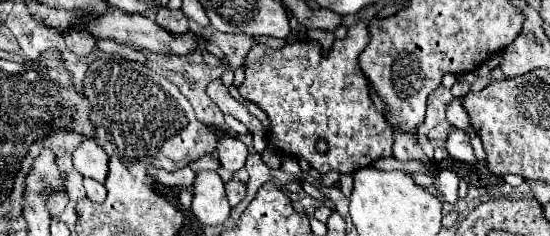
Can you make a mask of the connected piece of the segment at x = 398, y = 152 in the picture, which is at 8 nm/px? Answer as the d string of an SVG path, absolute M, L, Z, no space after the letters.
M394 131L394 149L392 149L392 155L398 161L422 161L422 163L430 163L432 165L430 171L436 175L436 167L434 167L432 159L428 159L424 155L424 151L420 149L420 145L416 143L416 135Z

